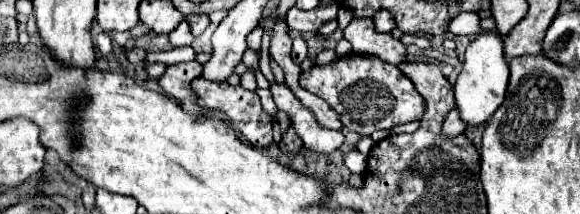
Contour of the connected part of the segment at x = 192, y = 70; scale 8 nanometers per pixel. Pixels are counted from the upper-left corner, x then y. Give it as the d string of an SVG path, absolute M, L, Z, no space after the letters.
M198 61L166 65L166 73L158 79L158 85L168 95L172 95L174 99L178 99L180 105L188 109L188 113L202 115L204 109L196 105L196 95L194 95L194 91L190 91L190 81L194 77L198 77L200 73L202 73L202 65Z

